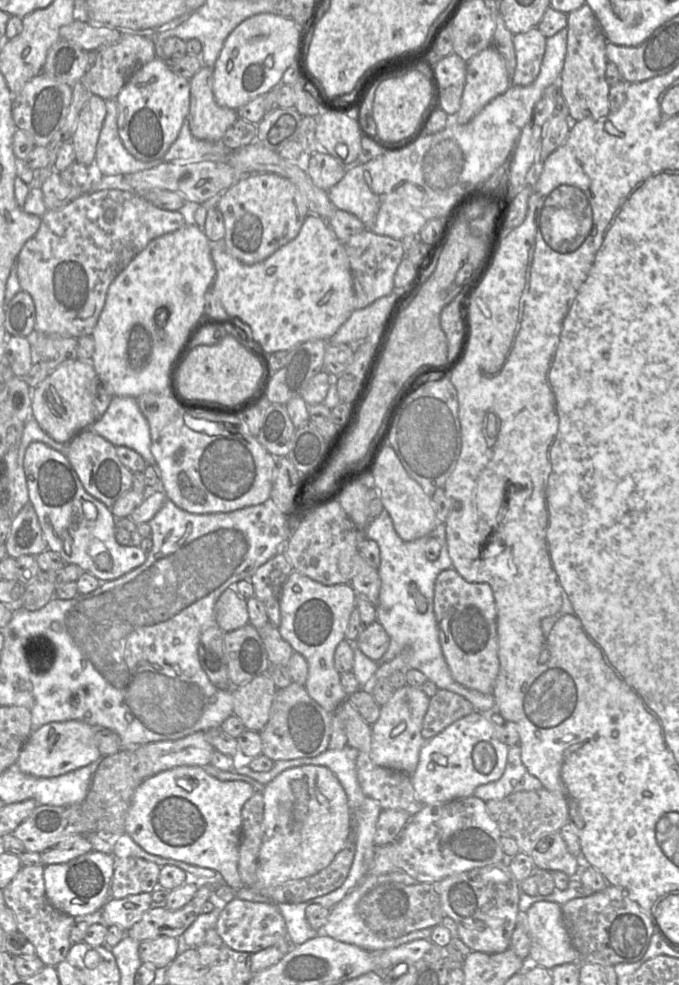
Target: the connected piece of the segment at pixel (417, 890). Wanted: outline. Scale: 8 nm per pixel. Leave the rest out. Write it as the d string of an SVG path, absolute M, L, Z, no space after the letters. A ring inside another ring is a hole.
M386 882L367 891L359 900L359 917L382 939L394 939L424 928L441 924L444 911L439 894L431 883L404 885Z

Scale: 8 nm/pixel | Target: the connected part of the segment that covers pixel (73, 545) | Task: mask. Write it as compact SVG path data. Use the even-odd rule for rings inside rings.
M32 442L25 452L24 471L29 501L37 513L48 548L58 553L67 564L78 565L100 581L110 581L125 575L146 561L147 554L139 546L122 546L116 541L116 518L111 509L84 489L65 454L43 442Z

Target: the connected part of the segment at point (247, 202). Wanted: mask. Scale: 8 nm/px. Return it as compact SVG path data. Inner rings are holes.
M274 173L244 175L218 196L217 207L225 225L222 245L231 256L246 265L265 260L293 240L309 214L300 190L288 179Z

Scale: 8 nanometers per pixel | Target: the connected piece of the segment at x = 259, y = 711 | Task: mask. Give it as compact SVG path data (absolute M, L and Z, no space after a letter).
M263 673L239 687L233 687L233 714L247 730L261 732L270 718L277 688L272 678Z

